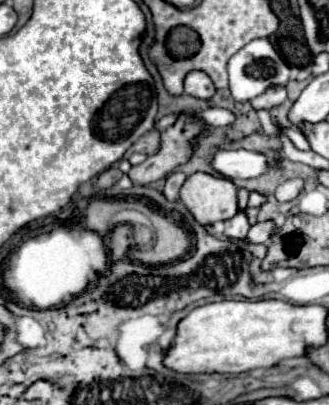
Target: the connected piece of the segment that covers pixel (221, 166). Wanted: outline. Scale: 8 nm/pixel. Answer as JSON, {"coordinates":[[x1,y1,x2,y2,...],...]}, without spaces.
{"coordinates":[[218,150,212,166,226,178,258,178,270,170,268,158,250,150]]}

